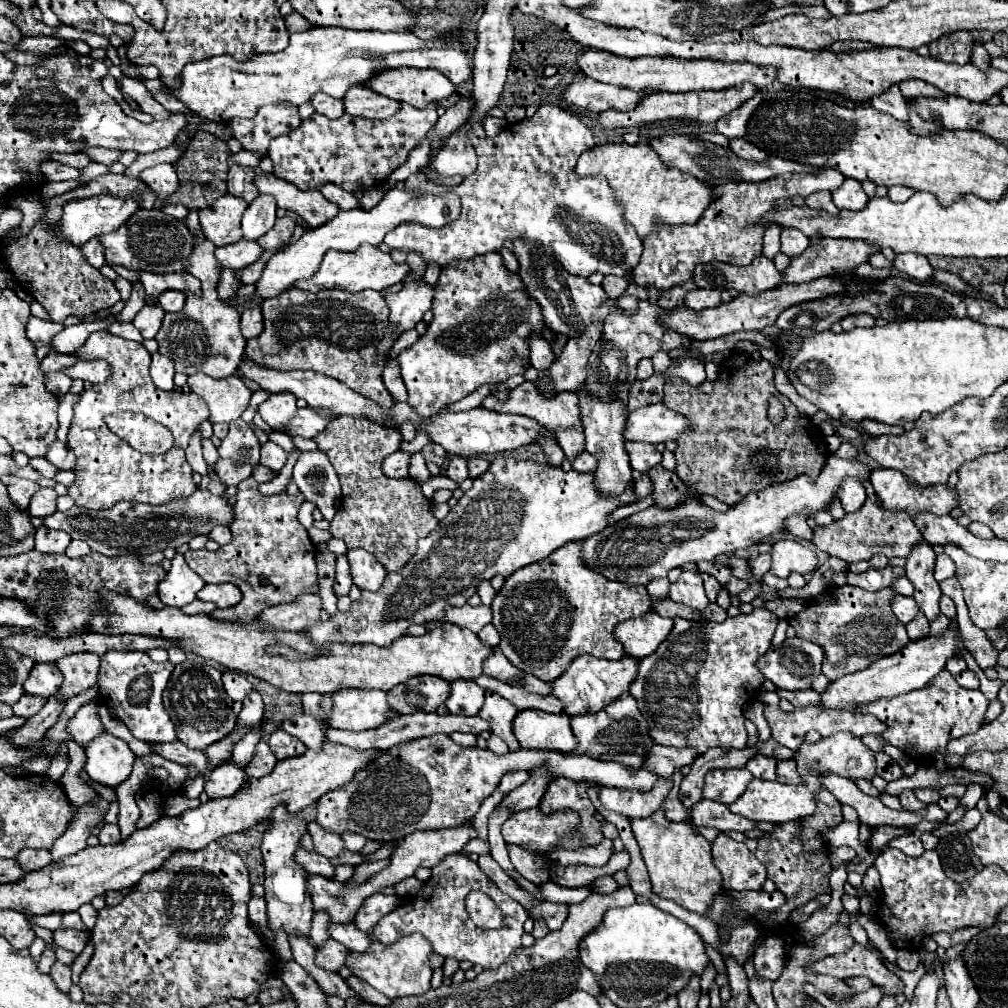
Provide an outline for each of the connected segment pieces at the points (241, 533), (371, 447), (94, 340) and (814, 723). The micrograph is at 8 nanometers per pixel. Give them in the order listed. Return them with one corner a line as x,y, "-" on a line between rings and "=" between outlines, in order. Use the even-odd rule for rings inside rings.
250,477
242,483
236,485
236,503
234,503
234,523
230,525
232,531
232,541
222,545
218,551
206,551
206,549
188,549
184,553
186,563
190,569
194,569
204,581
216,583
216,581
230,581
238,589
242,589
242,601
240,605
228,607
228,609
216,609
208,617
214,621
226,621
226,623
252,623
254,617
272,605
280,603
292,603
298,599
298,595
304,593
318,593
318,579
316,579
316,545
310,541
306,529
298,523
296,513
298,507
302,505
304,497
294,495
290,497
288,493
280,495
262,495
258,491
258,483
=
336,417
328,423
322,435
314,437
320,451
324,451
336,469
342,485
342,503
330,521
330,533
336,539
342,539
348,549
362,547
376,555
376,559
386,567
386,571
396,571
406,565
406,561
416,553
416,541
426,537
430,531
438,527
438,519
430,511
430,501
422,495
420,485
406,477
406,479
390,479
382,471
382,461
400,449
402,435
398,429
388,429
368,419
350,419
350,417
=
108,331
92,333
86,343
74,351
74,355
78,361
102,359
110,365
112,371
110,379
84,389
78,403
74,405
68,443
78,457
78,463
74,467
76,481
70,487
70,497
76,501
76,505
86,509
108,509
124,499
162,505
192,495
198,487
192,481
192,467
188,465
184,451
198,425
210,415
206,403
194,393
158,389
148,375
150,353
140,343
116,337
-
114,411
144,413
146,417
164,423
174,435
174,445
164,455
138,453
118,435
114,435
104,423
104,417
=
764,705
764,717
772,729
772,737
780,743
780,745
786,745
790,747
792,751
798,751
798,747
802,745
806,733
810,729
818,731
822,737
830,737
838,731
848,731
852,733
854,737
862,737
866,733
874,733
874,735
880,735
886,727
882,721
874,719
874,715
862,715
862,713
854,713
854,711
836,711
836,709
822,709
822,707
802,707
802,709
794,709
790,713
782,711
780,707
774,707
774,705

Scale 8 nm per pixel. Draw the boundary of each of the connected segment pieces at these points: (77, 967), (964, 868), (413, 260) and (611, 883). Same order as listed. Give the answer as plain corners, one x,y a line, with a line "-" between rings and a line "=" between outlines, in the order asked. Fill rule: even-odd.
89,939
87,946
84,948
82,953
80,953
75,961
72,963
71,967
71,972
72,972
72,983
75,985
79,984
80,980
80,975
82,971
85,969
87,964
89,963
93,952
94,952
94,947
91,946
91,939
=
952,833
942,837
936,845
936,851
940,855
944,873
952,881
962,883
984,869
980,859
974,855
970,837
966,833
=
390,251
390,255
392,255
392,259
396,263
408,263
410,275
414,279
422,279
426,263
424,263
424,259
418,253
414,253
414,251
=
604,875
604,877
598,877
598,879
592,883
592,887
594,887
594,891
604,891
604,893
610,893
610,891
614,891
614,889
618,887
618,883
614,881
614,877

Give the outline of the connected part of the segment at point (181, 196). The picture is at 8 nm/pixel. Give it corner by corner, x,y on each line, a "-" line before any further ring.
198,131
190,139
190,143
186,147
186,153
176,163
176,173
178,173
178,179
180,179
180,187
164,203
182,203
188,209
202,209
202,207
208,207
210,203
214,203
218,199
218,195
226,195
226,173
228,173
226,159
228,157
230,157
230,153
228,153
228,147
222,139
218,139
212,133

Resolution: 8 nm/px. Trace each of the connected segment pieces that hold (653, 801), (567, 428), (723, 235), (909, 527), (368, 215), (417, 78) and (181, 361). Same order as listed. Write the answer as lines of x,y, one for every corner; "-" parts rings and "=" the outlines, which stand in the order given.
660,777
654,789
646,793
602,787
598,797
608,811
620,813
624,817
648,817
662,805
662,799
666,799
670,789
672,789
672,779
=
524,381
522,385
512,389
510,397
504,401
498,401
498,397
494,397
494,395
484,397
482,407
490,409
490,411
498,411
498,413
518,413
518,415
526,415
526,417
536,419
562,445
566,457
578,457
584,451
584,435
582,435
582,417
580,417
580,407
578,407
578,395
572,391
564,391
564,393
558,393
556,397
548,399
548,397
540,395
540,391
536,389
534,383
=
820,167
818,173
786,173
760,183
726,183
714,187
712,203
694,225
658,225
658,233
644,241
640,263
632,271
632,281
638,285
652,285
658,291
668,291
676,285
692,281
698,263
722,261
730,265
750,265
762,253
764,227
762,215
772,211
778,201
792,199
794,195
808,197
816,191
836,191
844,175
834,167
=
868,497
860,511
848,513
844,519
834,521
828,527
816,527
812,541
820,551
840,557
846,563
854,563
860,559
870,559
876,553
886,557
906,557
910,555
914,543
922,541
922,533
910,517
884,509
878,497
=
406,187
390,189
382,197
382,201
376,207
372,207
370,211
364,211
364,209
338,211
338,215
334,219
330,219
328,223
324,223
322,227
308,229
296,243
274,253
270,257
270,261
266,263
266,269
260,277
260,281
256,283
256,295
262,299
276,297
282,291
286,291
294,281
314,275
314,271
318,271
318,263
322,261
322,257
328,249
352,253
352,251
358,251
358,247
362,243
376,247
382,243
382,239
388,231
392,231
394,227
398,227
402,223
422,223
426,227
444,227
450,221
454,221
460,212
460,199
451,192
437,196
418,195
418,191
406,191
=
416,67
384,69
374,75
366,87
414,107
426,107
432,101
442,101
456,93
456,85
440,71
=
198,239
194,245
192,255
186,259
184,267
188,273
198,277
202,281
204,295
198,297
186,297
186,305
180,313
166,313
164,323
156,335
156,341
160,345
160,353
168,355
174,361
176,371
182,371
186,375
194,375
198,371
210,375
210,377
230,377
236,373
242,357
246,339
240,333
240,313
232,305
220,303
216,295
216,285
220,279
220,265
214,257
214,245
208,239

